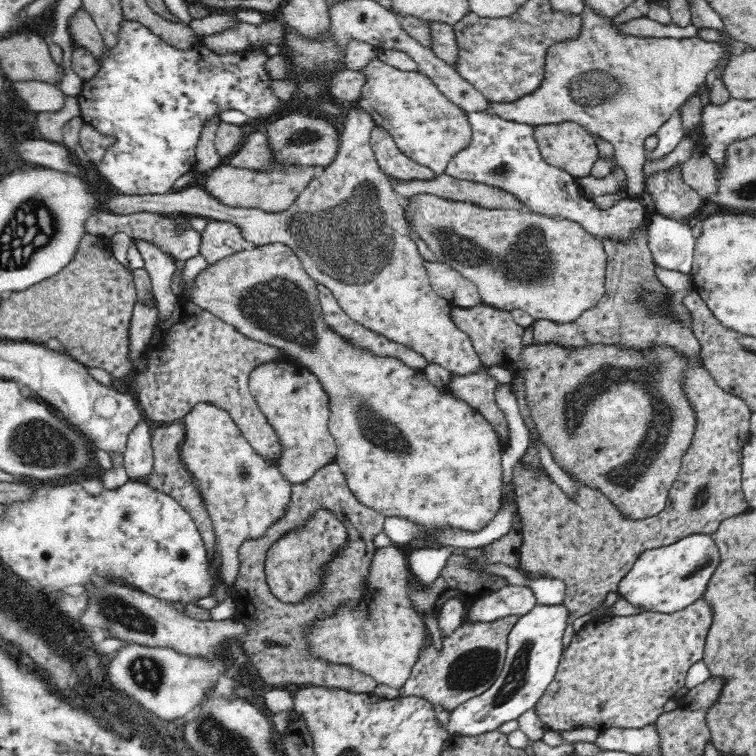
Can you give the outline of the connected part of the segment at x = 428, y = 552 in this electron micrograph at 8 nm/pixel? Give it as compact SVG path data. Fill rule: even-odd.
M424 547L414 549L406 557L411 572L414 572L422 581L429 583L438 578L450 554L451 549L448 548L430 549Z

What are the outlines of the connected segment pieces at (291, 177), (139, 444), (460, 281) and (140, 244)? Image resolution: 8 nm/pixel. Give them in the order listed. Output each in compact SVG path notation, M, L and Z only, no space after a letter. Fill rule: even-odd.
M222 165L212 169L206 180L200 182L200 186L206 194L228 208L248 208L263 210L264 212L276 212L286 210L298 198L310 182L313 173L314 167L307 165L302 170L292 170L292 172L286 172L286 174L283 172L260 174L259 172L250 172L249 170Z
M143 418L138 428L130 434L123 464L130 481L146 483L152 480L154 472L154 449L152 448L149 423Z
M421 258L425 274L428 274L429 287L436 296L443 298L453 307L468 308L481 303L476 286L462 273L448 264Z
M137 238L131 239L130 242L142 256L145 265L143 270L149 273L151 289L158 299L160 318L168 318L168 314L174 310L176 300L171 291L171 278L176 266L168 256L162 255L154 243Z

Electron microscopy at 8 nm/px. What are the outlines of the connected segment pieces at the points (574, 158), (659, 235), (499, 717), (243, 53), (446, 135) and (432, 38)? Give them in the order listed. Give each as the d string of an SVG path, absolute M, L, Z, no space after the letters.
M564 122L556 126L536 126L536 139L544 159L564 167L577 178L592 176L592 168L600 156L596 137L578 124Z
M656 212L649 213L646 219L645 240L654 265L666 271L688 275L695 238L687 221L668 218Z
M564 604L538 605L526 616L519 617L508 636L506 662L501 674L488 692L472 698L449 714L446 730L450 737L480 737L498 733L502 726L516 722L524 712L536 708L536 704L549 684L554 681L563 658L562 640L569 632L570 610Z
M122 19L118 42L100 69L91 79L83 81L79 92L81 118L100 134L108 137L110 145L98 170L122 195L159 195L172 192L178 178L188 174L198 164L196 148L210 122L219 122L226 112L239 112L247 120L266 120L284 108L284 101L272 88L268 62L272 56L264 46L242 48L232 52L213 50L206 39L196 35L190 46L180 48L152 32L138 19Z
M378 55L373 56L356 70L363 76L363 86L356 104L375 120L375 124L386 129L395 140L398 148L412 160L428 166L437 175L447 168L450 157L459 151L469 140L469 124L465 112L444 96L433 81L418 72L398 70L386 64Z
M424 19L427 30L427 44L438 58L452 64L456 55L456 41L453 25L440 19Z

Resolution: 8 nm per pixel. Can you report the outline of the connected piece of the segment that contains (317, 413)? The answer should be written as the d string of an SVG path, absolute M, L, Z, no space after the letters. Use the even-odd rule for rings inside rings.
M266 362L247 376L250 397L282 439L282 460L276 467L292 484L308 480L317 470L334 463L337 444L330 432L332 404L322 381L299 363Z

